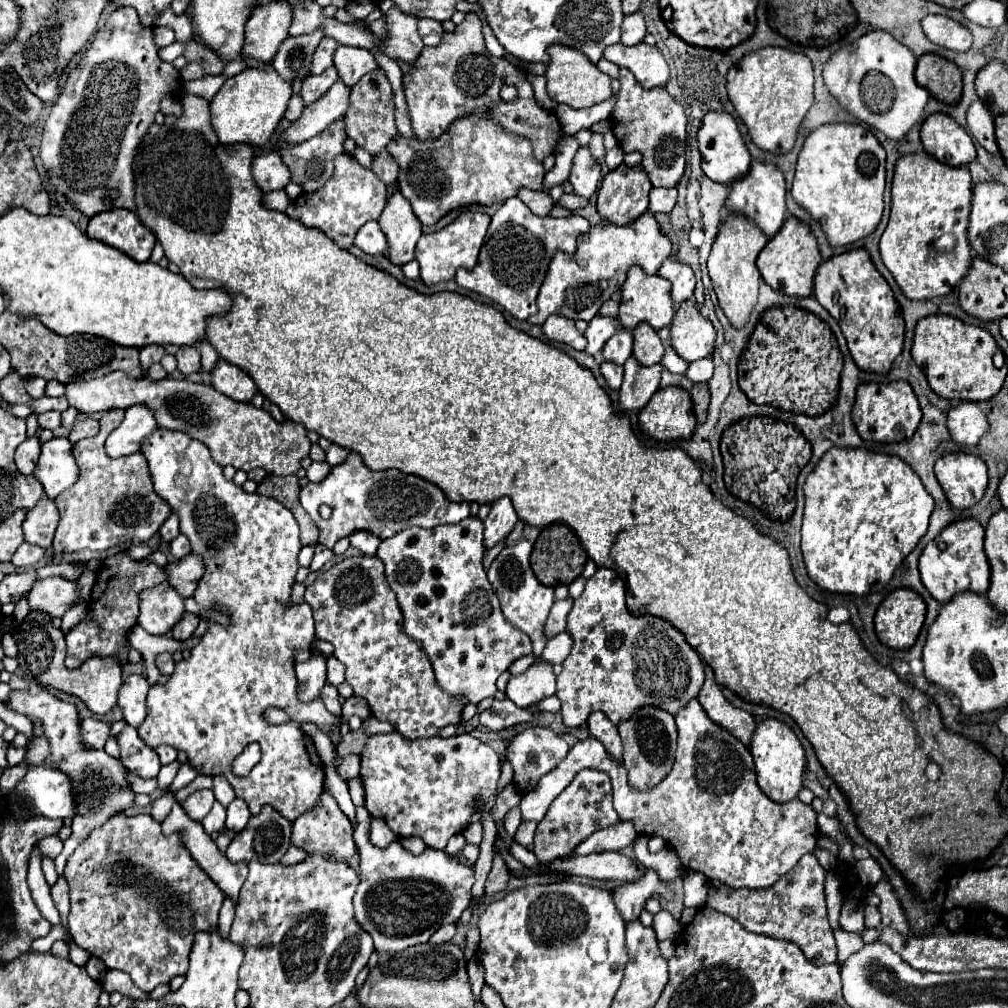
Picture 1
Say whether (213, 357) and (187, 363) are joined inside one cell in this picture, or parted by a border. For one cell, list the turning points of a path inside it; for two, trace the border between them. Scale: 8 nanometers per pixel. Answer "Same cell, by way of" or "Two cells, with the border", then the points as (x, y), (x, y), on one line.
Two cells, with the border (195, 348), (200, 352), (201, 360), (204, 363), (203, 371)

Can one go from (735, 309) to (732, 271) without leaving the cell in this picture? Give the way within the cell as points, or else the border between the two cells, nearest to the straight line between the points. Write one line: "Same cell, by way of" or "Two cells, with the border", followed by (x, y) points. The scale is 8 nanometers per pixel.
Same cell, by way of (734, 290)

